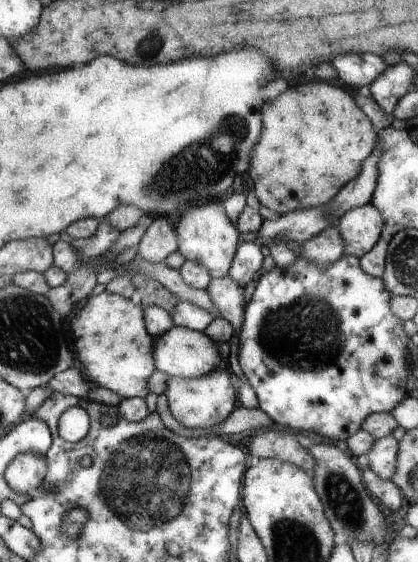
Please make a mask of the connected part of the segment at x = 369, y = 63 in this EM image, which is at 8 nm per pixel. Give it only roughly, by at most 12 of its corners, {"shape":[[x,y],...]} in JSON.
{"shape":[[343,55],[333,67],[351,87],[371,85],[387,69],[375,55]]}

